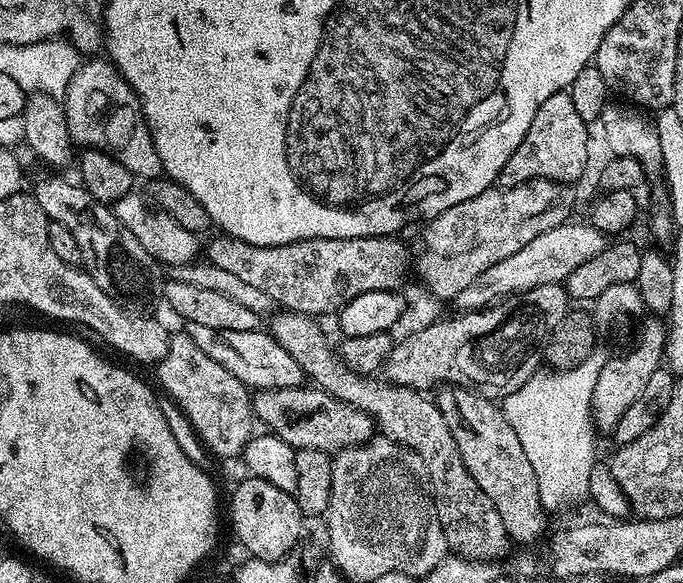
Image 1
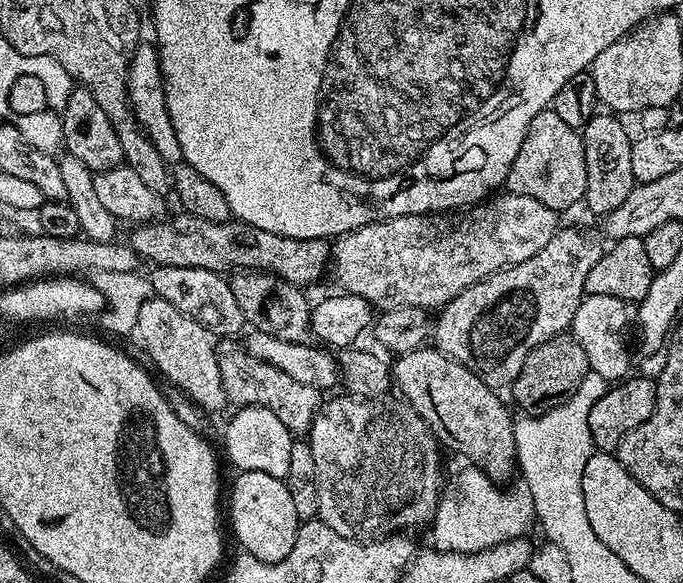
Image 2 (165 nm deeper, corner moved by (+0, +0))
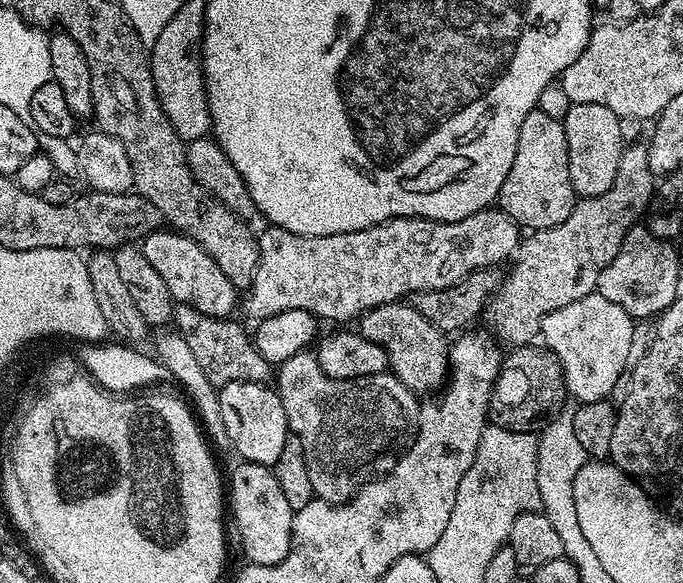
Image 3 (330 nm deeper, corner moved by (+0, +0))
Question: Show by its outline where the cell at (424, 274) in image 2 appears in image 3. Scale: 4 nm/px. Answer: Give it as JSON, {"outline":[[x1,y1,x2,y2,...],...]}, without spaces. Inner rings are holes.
{"outline":[[496,206,483,208,474,214,470,214,470,218,462,218,458,222,450,222,449,224,442,224,434,220,424,220,420,216,399,216,393,220,387,220,381,224,370,226,366,230,354,230,353,232,343,232,342,234,326,234,325,236,303,236,302,234,294,234,290,230,275,226,268,226,265,229,265,232,261,231,258,236,260,242,258,266,254,270,252,280,242,296,242,312,244,308,245,314,252,319,252,322,259,322,274,314,282,314,282,310,306,310,321,321,352,319,352,321,355,321,357,318,363,316,365,312,371,310,371,308,403,301,405,298,411,297,413,292,449,288,457,284,462,278,469,276,471,272,503,265,503,260,508,255,509,259,522,243,522,229,520,225,513,222,506,213,500,211,499,207]]}

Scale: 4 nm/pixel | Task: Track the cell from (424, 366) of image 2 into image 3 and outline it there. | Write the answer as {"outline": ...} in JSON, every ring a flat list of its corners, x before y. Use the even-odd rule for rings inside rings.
{"outline":[[397,302,371,308,359,317,358,331,370,342,382,346,388,355,388,368,392,375,397,376,412,392,432,394,447,381,450,375,449,341,445,333,439,332,411,303]]}

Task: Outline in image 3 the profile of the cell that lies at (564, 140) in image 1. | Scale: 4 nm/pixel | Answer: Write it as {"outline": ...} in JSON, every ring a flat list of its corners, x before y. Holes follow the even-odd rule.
{"outline":[[533,110,526,114,522,121,522,130,518,130,514,166,510,166,506,182,502,182,498,207,513,222,519,224,521,229,535,230,566,222,577,199,570,182,570,162,564,125,561,121,550,118,550,114]]}

